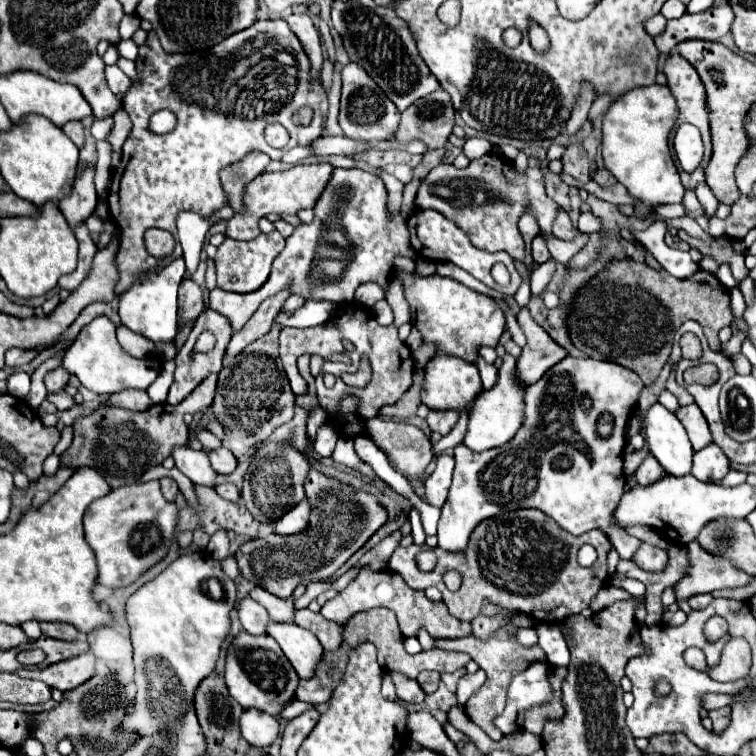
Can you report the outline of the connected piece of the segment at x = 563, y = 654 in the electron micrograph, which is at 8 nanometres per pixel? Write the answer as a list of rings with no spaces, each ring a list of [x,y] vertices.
[[[539,623],[535,628],[540,634],[538,646],[544,648],[546,659],[552,666],[568,666],[570,662],[570,652],[568,646],[564,644],[564,636],[554,624]]]

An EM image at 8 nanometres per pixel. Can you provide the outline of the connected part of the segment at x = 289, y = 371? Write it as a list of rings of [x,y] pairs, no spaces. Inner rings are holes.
[[[348,302],[348,304],[342,304],[338,310],[344,310],[340,312],[338,316],[334,316],[332,320],[320,324],[320,326],[314,326],[314,328],[306,328],[306,330],[284,330],[280,332],[280,360],[286,368],[286,376],[290,380],[290,386],[292,386],[292,392],[294,394],[304,394],[306,392],[306,382],[304,378],[298,374],[298,368],[296,368],[296,360],[300,354],[318,354],[322,358],[334,354],[334,352],[346,352],[344,346],[342,346],[342,340],[350,340],[354,344],[354,350],[348,352],[348,356],[352,358],[352,364],[342,364],[342,362],[328,362],[324,360],[322,364],[322,372],[332,372],[336,376],[336,386],[330,390],[330,388],[324,388],[322,384],[322,378],[316,378],[316,390],[318,390],[318,402],[320,406],[330,414],[334,416],[338,412],[338,404],[340,404],[340,398],[344,394],[356,394],[358,398],[362,398],[362,404],[360,404],[360,416],[364,420],[370,420],[370,418],[376,418],[380,414],[380,408],[382,406],[388,406],[388,404],[394,404],[412,384],[412,366],[414,366],[414,360],[410,356],[410,350],[404,342],[400,342],[398,338],[398,330],[394,324],[390,326],[380,326],[376,322],[376,318],[372,316],[370,308],[366,306],[360,306],[356,302]],[[362,356],[368,356],[370,358],[370,364],[372,364],[372,380],[366,388],[352,388],[352,386],[346,386],[344,380],[340,378],[342,372],[356,372],[358,370],[358,362]]]

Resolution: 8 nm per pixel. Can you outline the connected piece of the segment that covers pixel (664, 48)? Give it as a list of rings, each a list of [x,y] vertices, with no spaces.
[[[718,4],[698,14],[684,14],[676,20],[668,20],[666,30],[654,38],[654,44],[660,52],[668,54],[676,44],[692,38],[702,40],[720,40],[730,32],[734,14],[730,4]]]

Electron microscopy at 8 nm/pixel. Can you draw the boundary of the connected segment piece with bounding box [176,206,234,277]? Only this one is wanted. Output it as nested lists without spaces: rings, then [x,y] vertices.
[[[230,206],[216,210],[216,214],[210,218],[202,218],[194,212],[180,212],[178,214],[178,220],[176,220],[178,240],[182,244],[184,260],[186,260],[186,268],[188,268],[188,272],[185,272],[186,277],[190,277],[200,262],[200,252],[202,252],[206,232],[212,228],[212,224],[216,224],[218,220],[228,220],[232,214],[234,214],[234,210]]]

